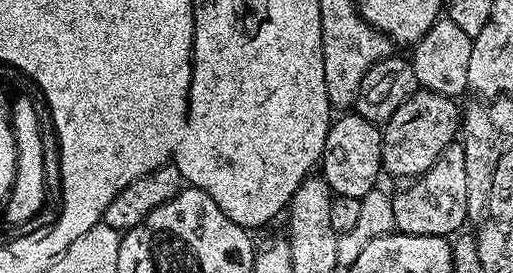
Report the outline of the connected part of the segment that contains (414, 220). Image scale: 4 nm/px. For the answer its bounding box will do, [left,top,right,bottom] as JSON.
[392,143,467,238]

